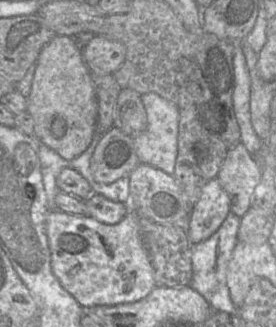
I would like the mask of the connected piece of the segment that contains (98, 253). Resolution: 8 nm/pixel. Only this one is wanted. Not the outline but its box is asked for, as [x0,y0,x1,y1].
[46,209,156,309]

